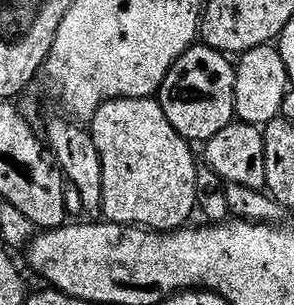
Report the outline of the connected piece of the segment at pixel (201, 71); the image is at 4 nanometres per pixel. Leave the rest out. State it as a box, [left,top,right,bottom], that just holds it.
[159,43,237,141]

